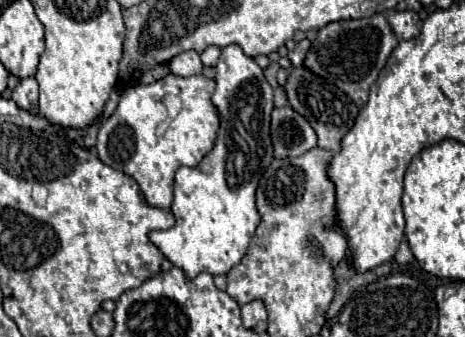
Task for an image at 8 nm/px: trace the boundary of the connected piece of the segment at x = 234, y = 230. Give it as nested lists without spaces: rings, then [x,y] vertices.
[[[227,45],[221,49],[215,81],[213,103],[221,115],[217,143],[201,167],[177,169],[175,199],[171,205],[175,225],[167,231],[149,233],[149,241],[179,267],[187,279],[195,279],[199,273],[213,277],[225,275],[243,259],[255,227],[261,221],[255,207],[255,189],[265,167],[273,161],[269,137],[273,89],[263,77],[261,67],[247,57],[239,45]]]

